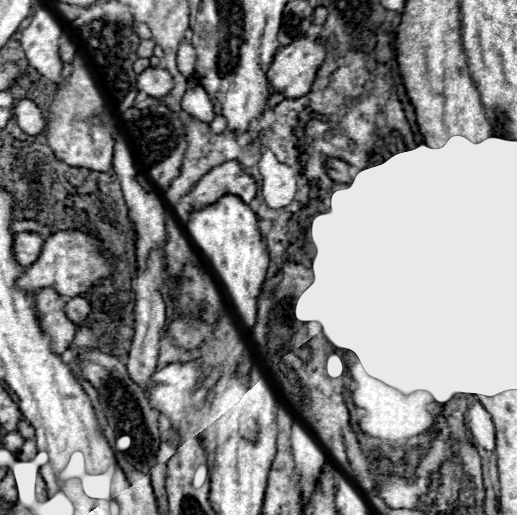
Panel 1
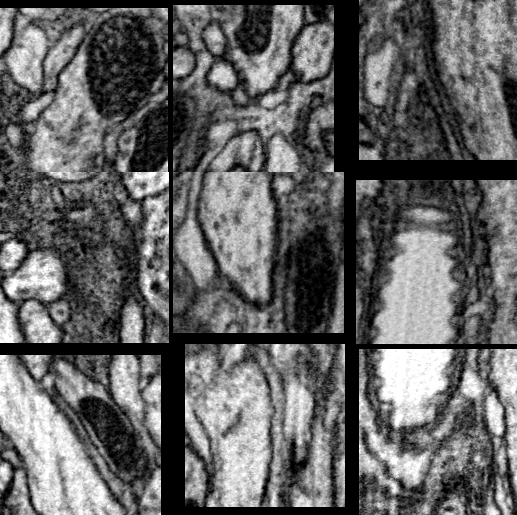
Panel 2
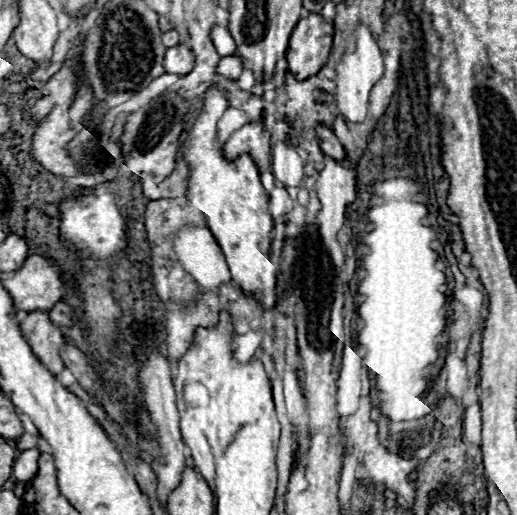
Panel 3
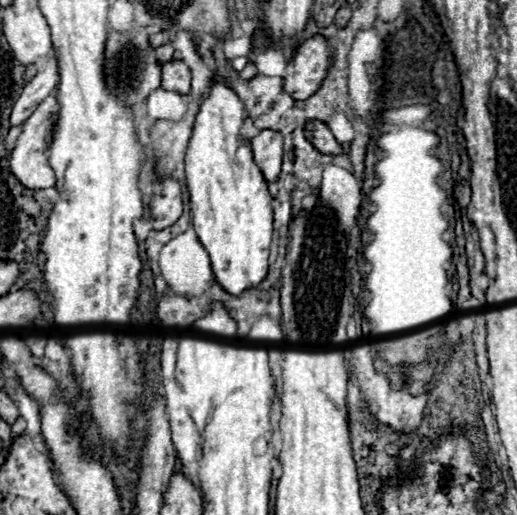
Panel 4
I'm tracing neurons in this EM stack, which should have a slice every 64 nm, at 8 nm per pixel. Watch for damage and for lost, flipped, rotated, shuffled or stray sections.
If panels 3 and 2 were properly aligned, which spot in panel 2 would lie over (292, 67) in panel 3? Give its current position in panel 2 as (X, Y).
(293, 74)

